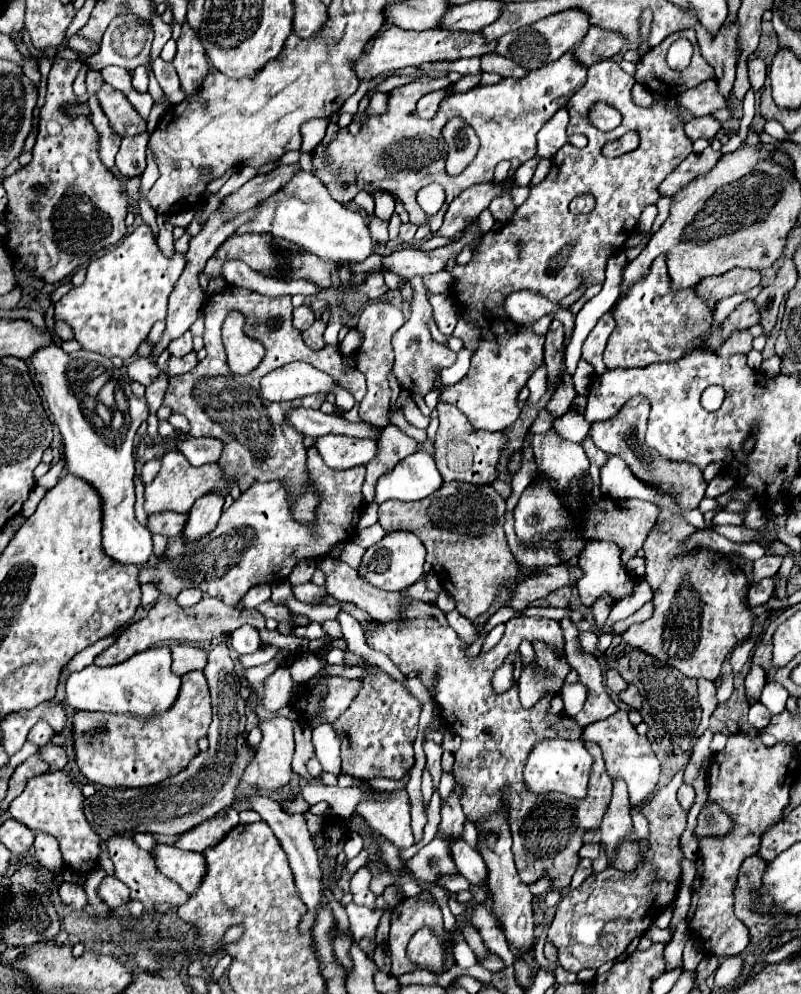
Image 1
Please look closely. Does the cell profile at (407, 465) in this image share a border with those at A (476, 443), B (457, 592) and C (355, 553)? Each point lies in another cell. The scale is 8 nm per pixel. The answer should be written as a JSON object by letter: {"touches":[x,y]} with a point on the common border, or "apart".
{"A":{"touches":[436,466]},"B":{"touches":[414,500]},"C":"apart"}

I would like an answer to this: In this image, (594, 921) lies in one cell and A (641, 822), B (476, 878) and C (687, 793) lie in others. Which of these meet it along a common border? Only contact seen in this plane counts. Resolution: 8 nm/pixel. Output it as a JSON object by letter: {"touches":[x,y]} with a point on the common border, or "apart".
{"A":{"touches":[647,824]},"B":"apart","C":{"touches":[677,798]}}

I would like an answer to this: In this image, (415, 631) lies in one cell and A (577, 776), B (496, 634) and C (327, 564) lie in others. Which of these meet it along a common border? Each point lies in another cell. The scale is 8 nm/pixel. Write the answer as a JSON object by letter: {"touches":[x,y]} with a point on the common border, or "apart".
{"A":{"touches":[551,792]},"B":{"touches":[498,642]},"C":{"touches":[367,611]}}

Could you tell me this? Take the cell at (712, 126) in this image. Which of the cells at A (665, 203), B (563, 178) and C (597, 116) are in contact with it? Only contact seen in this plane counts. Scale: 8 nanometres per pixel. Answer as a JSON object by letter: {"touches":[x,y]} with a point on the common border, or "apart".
{"A":"apart","B":{"touches":[686,134]},"C":"apart"}

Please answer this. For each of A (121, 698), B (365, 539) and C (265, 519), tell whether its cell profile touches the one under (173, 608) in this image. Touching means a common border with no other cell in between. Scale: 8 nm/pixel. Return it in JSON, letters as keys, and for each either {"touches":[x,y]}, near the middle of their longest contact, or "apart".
{"A":{"touches":[125,659]},"B":"apart","C":{"touches":[220,599]}}

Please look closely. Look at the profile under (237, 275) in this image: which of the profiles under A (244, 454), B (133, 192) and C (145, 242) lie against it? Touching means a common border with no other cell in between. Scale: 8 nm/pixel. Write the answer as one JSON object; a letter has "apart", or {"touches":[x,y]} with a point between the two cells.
{"A":{"touches":[258,292]},"B":"apart","C":"apart"}

